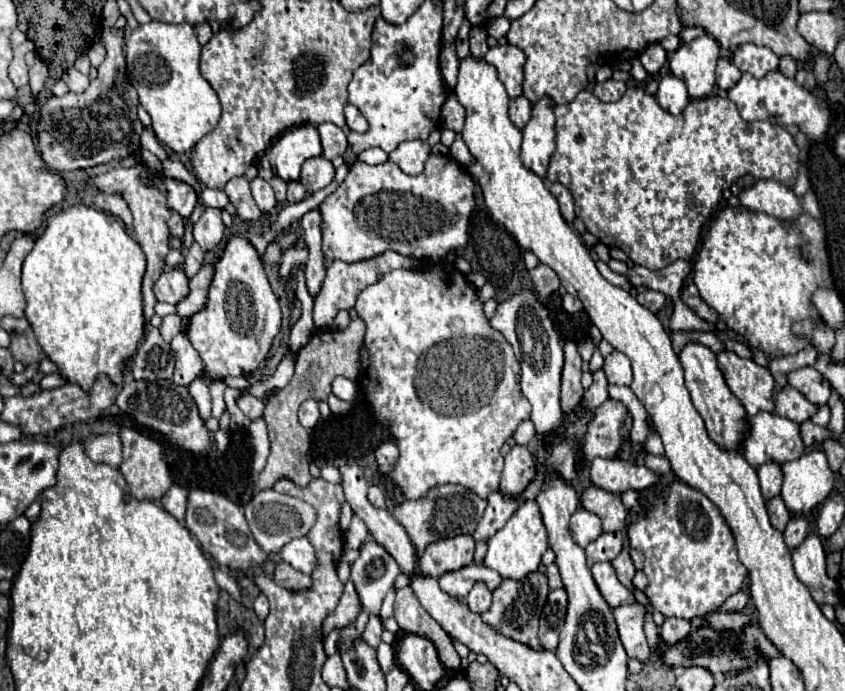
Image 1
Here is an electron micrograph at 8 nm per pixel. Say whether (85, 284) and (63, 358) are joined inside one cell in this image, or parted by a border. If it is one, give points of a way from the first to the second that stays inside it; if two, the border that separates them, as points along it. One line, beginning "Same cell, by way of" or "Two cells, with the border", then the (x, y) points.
Same cell, by way of (76, 322)

